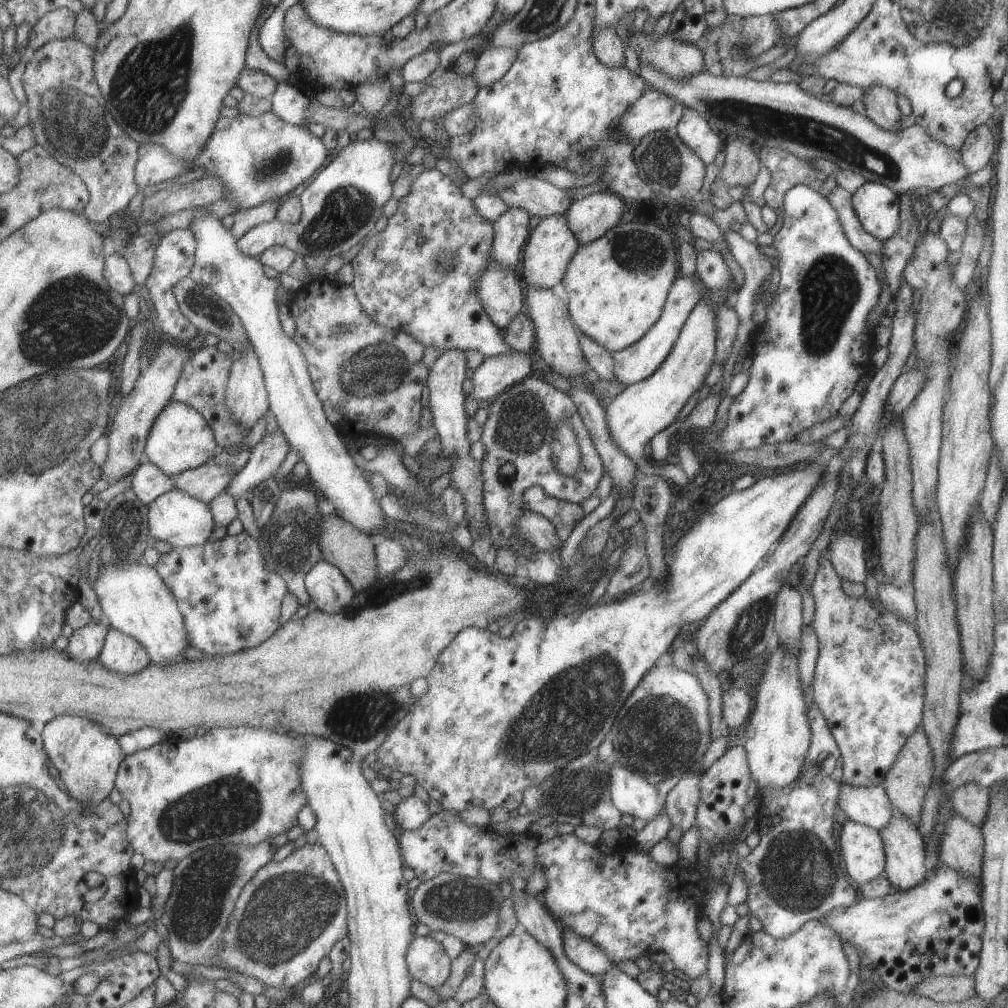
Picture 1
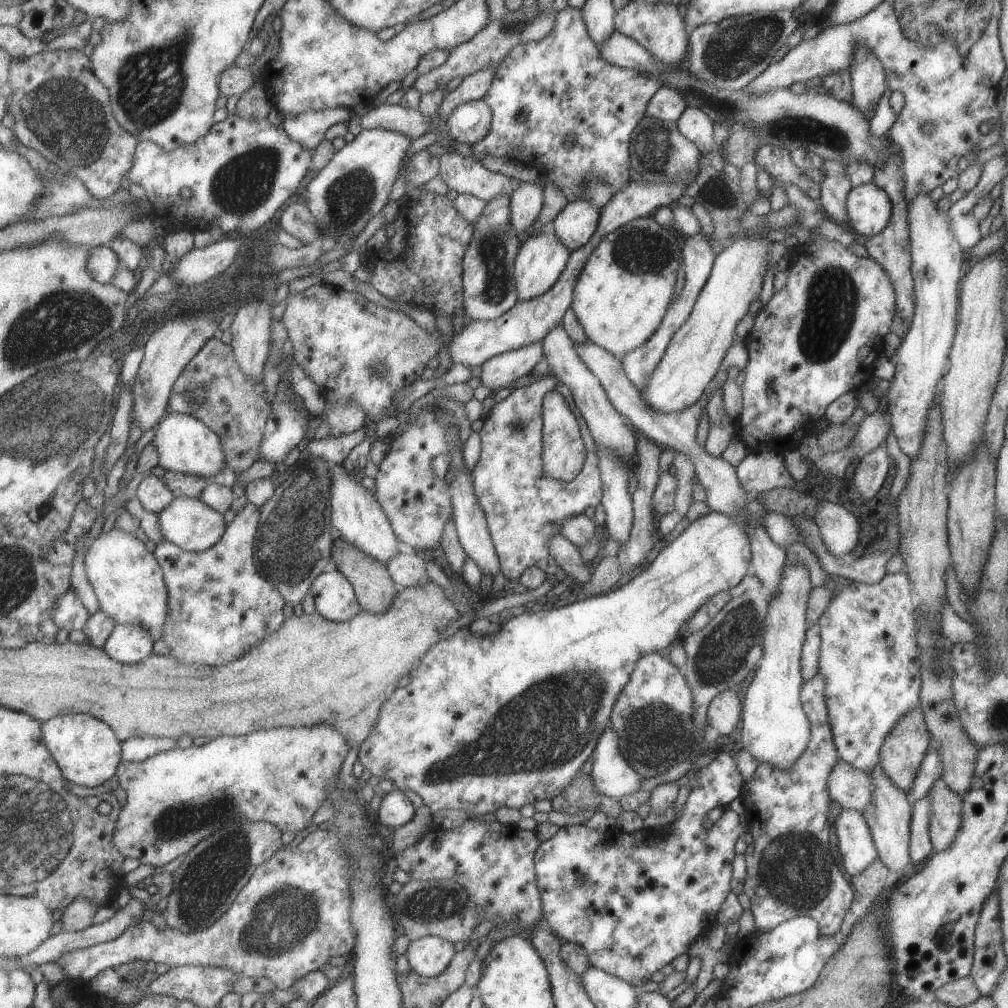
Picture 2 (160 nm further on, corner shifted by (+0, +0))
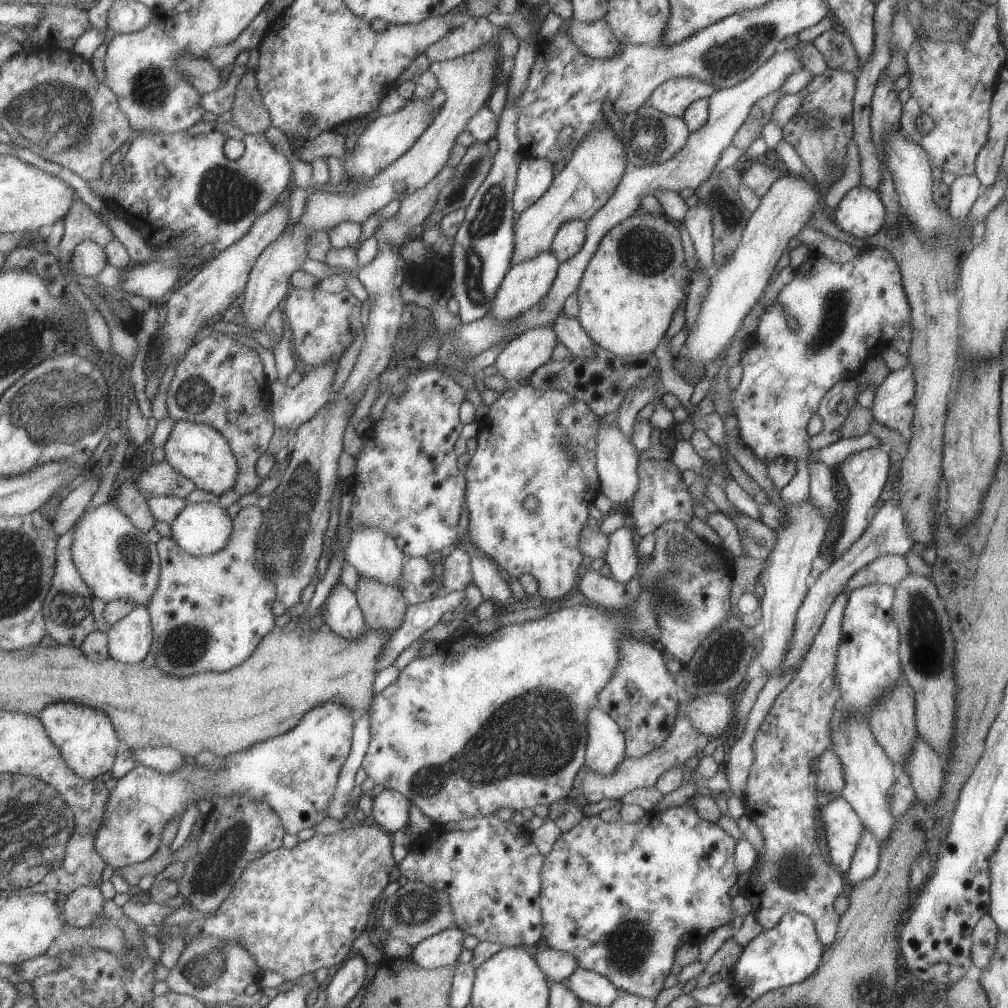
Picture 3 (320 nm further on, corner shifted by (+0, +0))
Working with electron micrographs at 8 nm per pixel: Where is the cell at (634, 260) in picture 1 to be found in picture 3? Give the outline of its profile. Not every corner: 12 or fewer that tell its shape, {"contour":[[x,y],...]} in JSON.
{"contour":[[633,212],[598,242],[578,321],[614,355],[662,341],[687,274],[679,229]]}

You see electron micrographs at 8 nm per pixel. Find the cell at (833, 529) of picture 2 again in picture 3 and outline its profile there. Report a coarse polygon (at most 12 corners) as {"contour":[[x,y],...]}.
{"contour":[[809,461],[809,500],[828,520],[837,508],[831,472]]}

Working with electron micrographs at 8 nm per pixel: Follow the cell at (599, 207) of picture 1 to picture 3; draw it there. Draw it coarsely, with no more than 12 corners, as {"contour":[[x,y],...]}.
{"contour":[[573,219],[555,231],[550,251],[559,263],[585,242],[586,223]]}

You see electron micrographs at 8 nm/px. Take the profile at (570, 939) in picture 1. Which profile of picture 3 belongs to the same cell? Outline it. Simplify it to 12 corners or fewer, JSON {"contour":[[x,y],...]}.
{"contour":[[547,946],[533,957],[547,984],[578,966],[572,955]]}

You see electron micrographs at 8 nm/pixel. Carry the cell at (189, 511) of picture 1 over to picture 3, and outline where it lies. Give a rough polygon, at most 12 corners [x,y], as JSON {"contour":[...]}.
{"contour":[[187,503],[173,538],[206,557],[230,543],[234,518],[219,503]]}

